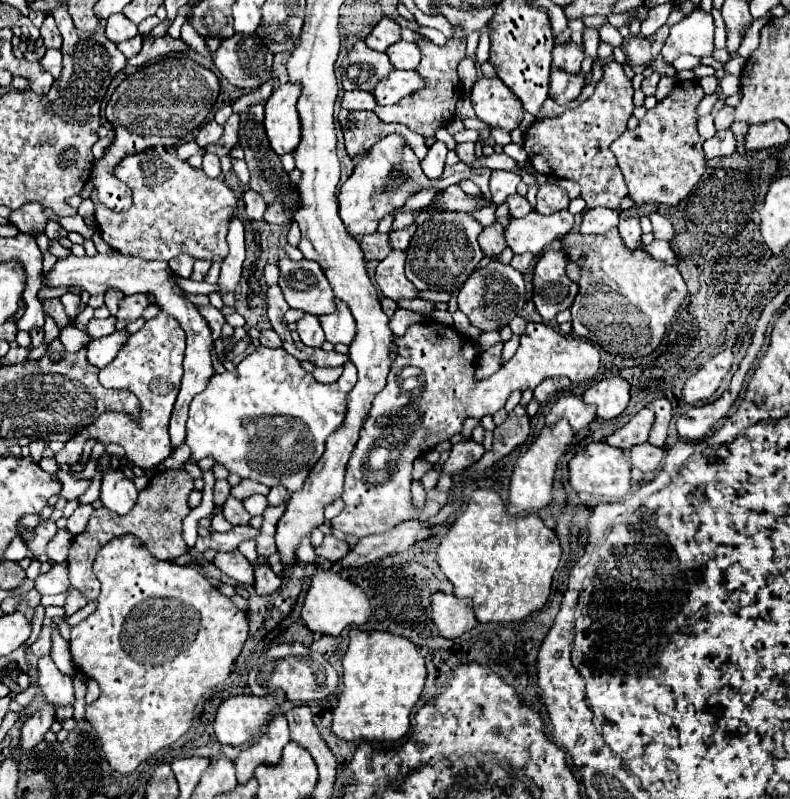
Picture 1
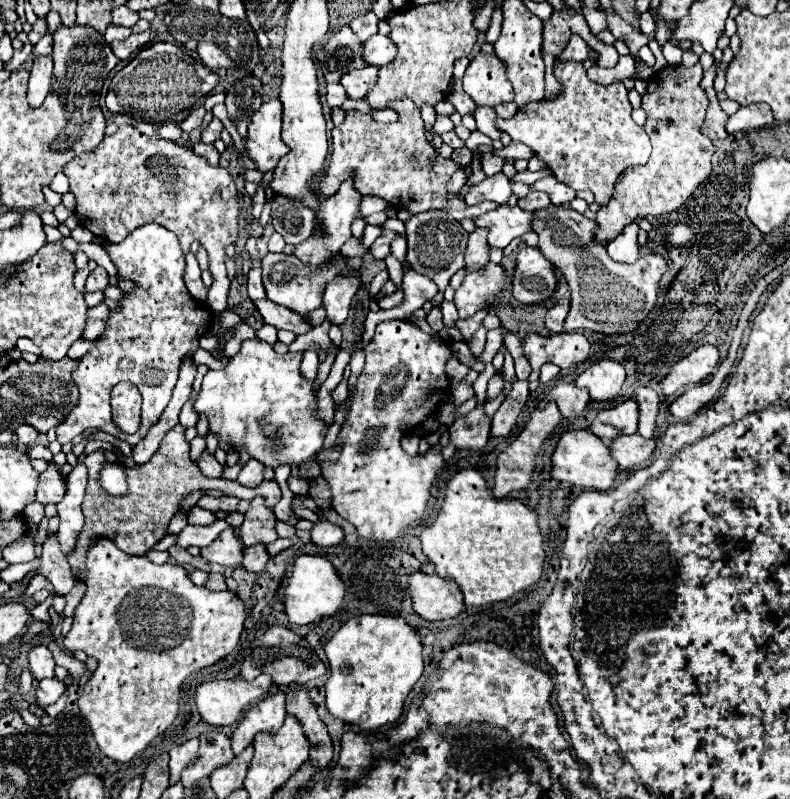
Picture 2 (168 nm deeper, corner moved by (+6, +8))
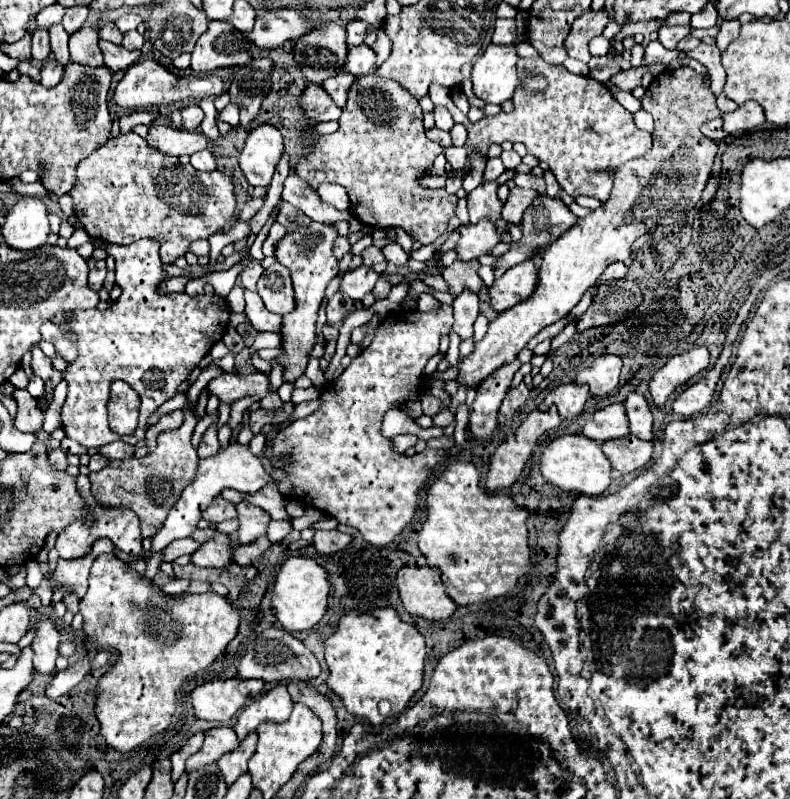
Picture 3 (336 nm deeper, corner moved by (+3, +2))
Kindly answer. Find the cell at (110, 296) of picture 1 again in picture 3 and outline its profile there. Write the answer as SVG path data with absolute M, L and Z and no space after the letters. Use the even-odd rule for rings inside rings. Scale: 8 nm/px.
M94 268L94 270L90 270L90 274L88 274L88 286L94 290L94 292L98 292L100 288L102 288L102 284L104 284L104 278L106 278L106 270L102 268Z

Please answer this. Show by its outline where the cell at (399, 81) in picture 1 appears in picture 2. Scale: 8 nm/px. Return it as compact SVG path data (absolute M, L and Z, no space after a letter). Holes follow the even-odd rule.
M365 66L361 70L347 72L341 78L341 84L345 86L349 98L365 98L369 94L369 88L373 88L373 84L377 82L377 72L379 68L373 68L373 66Z

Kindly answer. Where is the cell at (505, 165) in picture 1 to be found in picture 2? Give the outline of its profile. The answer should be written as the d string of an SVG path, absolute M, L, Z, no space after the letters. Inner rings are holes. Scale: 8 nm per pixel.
M397 100L391 104L391 108L399 112L399 122L381 124L375 122L369 114L349 110L345 122L333 128L329 170L317 184L323 196L335 194L339 190L339 184L353 172L357 178L355 188L363 196L379 196L391 202L393 206L407 208L411 214L433 210L433 208L447 208L455 220L463 220L463 218L483 216L485 212L497 208L497 204L493 202L465 206L463 200L459 200L457 196L449 196L445 186L451 180L451 174L461 166L455 164L453 160L435 156L433 146L425 140L423 134L425 124L421 120L419 108L411 100Z

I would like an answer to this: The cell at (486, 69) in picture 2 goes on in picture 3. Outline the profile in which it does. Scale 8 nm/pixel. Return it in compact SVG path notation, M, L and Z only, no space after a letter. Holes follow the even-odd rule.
M490 44L472 70L474 94L486 104L502 104L512 98L518 84L516 48L512 44Z

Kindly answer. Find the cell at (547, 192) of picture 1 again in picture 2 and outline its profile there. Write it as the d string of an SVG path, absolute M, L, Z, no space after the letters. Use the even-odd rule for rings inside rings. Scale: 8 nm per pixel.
M533 190L533 192L529 192L525 198L521 198L521 200L517 202L517 206L523 208L523 210L539 210L539 208L551 206L551 198L549 198L549 194L545 194L545 192Z

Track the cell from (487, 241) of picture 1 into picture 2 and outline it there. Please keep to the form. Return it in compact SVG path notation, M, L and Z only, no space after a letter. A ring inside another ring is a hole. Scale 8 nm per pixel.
M475 228L469 236L469 244L465 250L465 268L469 272L483 268L489 262L489 244L485 240L485 228Z

